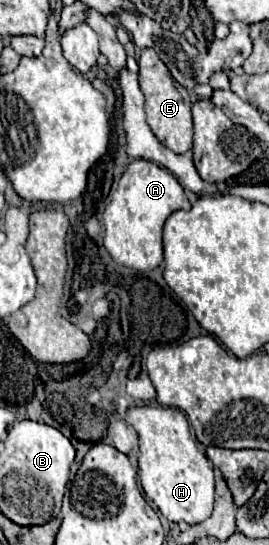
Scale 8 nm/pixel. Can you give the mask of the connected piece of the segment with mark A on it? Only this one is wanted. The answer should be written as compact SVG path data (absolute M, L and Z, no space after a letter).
M134 160L122 174L112 202L104 210L104 246L114 262L134 270L154 270L162 264L162 226L166 218L180 210L190 208L190 202L180 182L166 170L148 160Z

